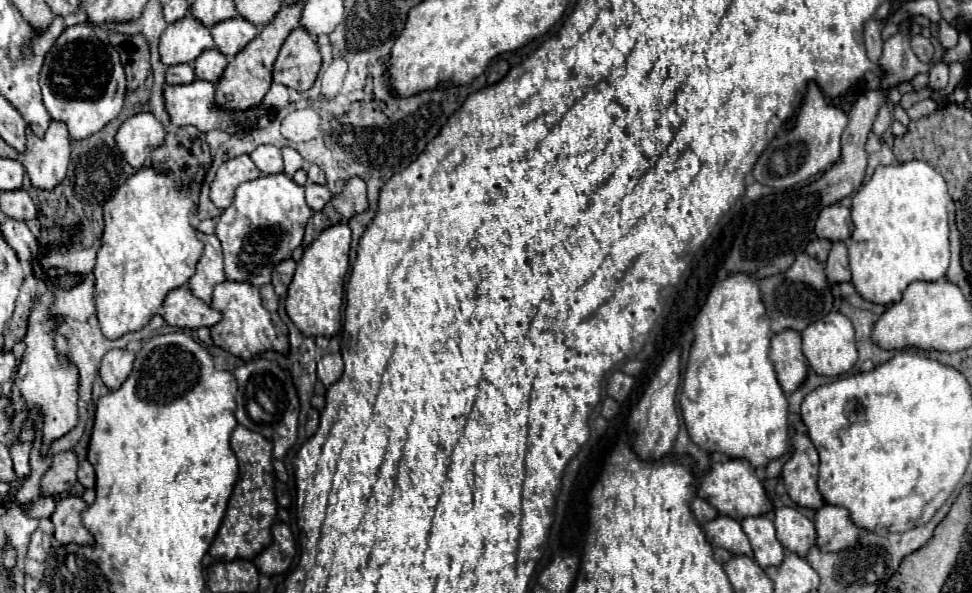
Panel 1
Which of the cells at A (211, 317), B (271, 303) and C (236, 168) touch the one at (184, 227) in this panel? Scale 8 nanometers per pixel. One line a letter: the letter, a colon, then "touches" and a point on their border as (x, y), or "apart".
A: touches (168, 293)
B: apart
C: apart

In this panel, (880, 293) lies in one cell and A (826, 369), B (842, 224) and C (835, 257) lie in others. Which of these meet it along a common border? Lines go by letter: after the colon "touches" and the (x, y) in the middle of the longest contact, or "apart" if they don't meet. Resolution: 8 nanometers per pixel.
A: apart
B: touches (852, 224)
C: touches (848, 260)

